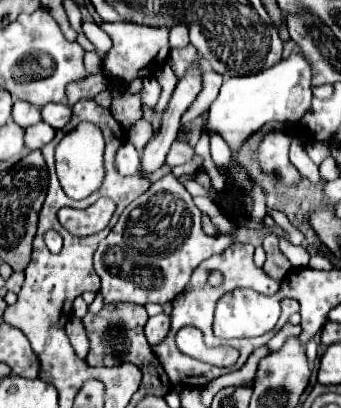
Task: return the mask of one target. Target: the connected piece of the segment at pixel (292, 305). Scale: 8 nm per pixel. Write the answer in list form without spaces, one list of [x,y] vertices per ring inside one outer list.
[[[283,300],[281,302],[281,308],[283,308],[283,314],[281,314],[281,318],[279,318],[279,328],[289,320],[289,316],[291,314],[295,314],[295,312],[299,312],[299,304],[297,304],[297,300]]]

